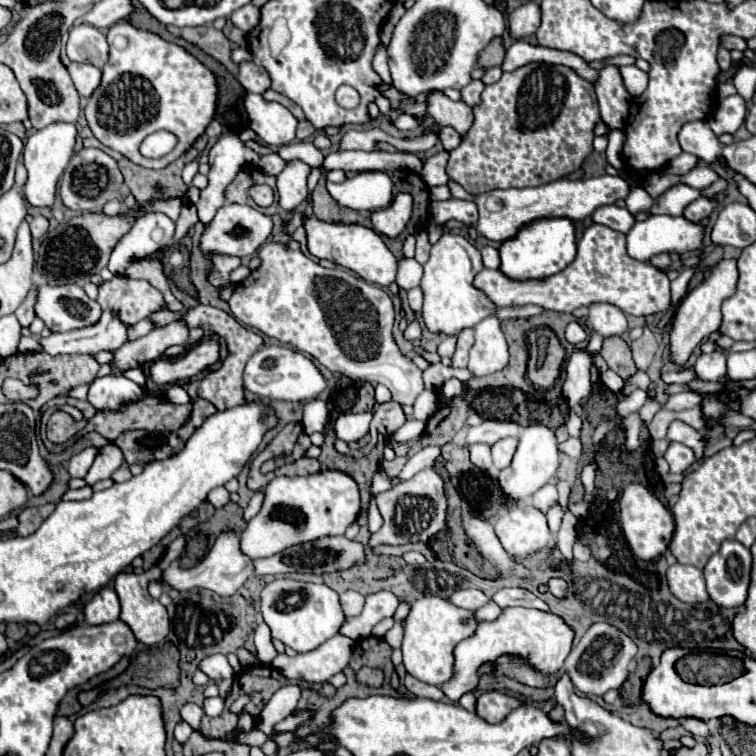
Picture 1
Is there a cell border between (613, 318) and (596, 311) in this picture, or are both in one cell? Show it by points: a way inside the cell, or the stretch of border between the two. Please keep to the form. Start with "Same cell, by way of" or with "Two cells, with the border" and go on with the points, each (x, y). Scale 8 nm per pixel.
Same cell, by way of (610, 308)

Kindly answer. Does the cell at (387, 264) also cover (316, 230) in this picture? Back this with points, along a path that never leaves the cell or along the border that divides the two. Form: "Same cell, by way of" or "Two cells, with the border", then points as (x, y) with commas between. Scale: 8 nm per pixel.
Same cell, by way of (352, 247)

